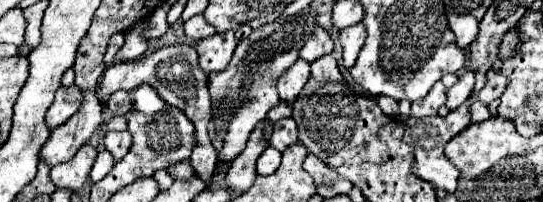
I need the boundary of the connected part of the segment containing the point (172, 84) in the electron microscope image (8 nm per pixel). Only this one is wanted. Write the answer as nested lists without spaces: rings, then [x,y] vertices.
[[[168,45],[162,47],[158,51],[154,51],[148,57],[142,57],[138,61],[126,61],[126,63],[114,63],[106,69],[106,75],[102,77],[102,85],[98,87],[98,97],[102,103],[106,103],[106,99],[114,93],[114,91],[130,91],[142,83],[158,89],[158,95],[172,107],[178,107],[182,113],[186,113],[186,117],[196,125],[194,131],[194,149],[190,155],[192,167],[196,171],[196,175],[206,181],[212,183],[212,175],[216,169],[216,151],[208,139],[208,121],[212,115],[212,103],[210,103],[210,95],[208,95],[208,87],[206,87],[206,79],[208,75],[200,69],[198,65],[198,53],[196,47],[192,45]]]

